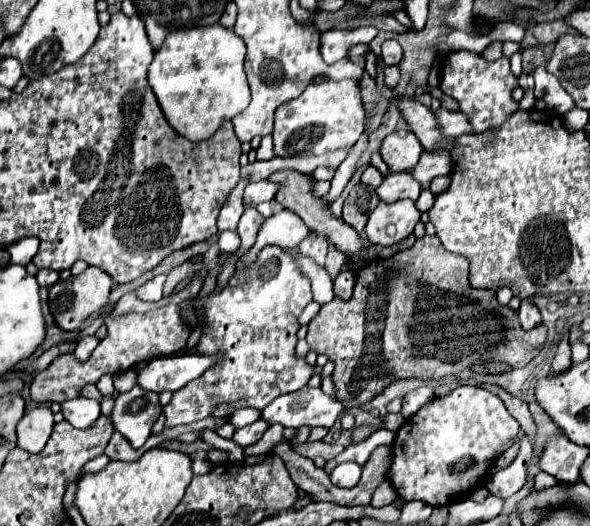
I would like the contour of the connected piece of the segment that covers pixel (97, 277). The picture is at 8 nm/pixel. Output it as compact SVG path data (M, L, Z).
M89 267L81 275L69 277L67 281L57 281L57 285L53 285L49 289L49 307L51 307L51 313L57 321L57 325L65 331L77 331L89 315L93 315L95 311L101 311L103 307L107 307L113 283L115 283L113 277L109 277L99 267Z

